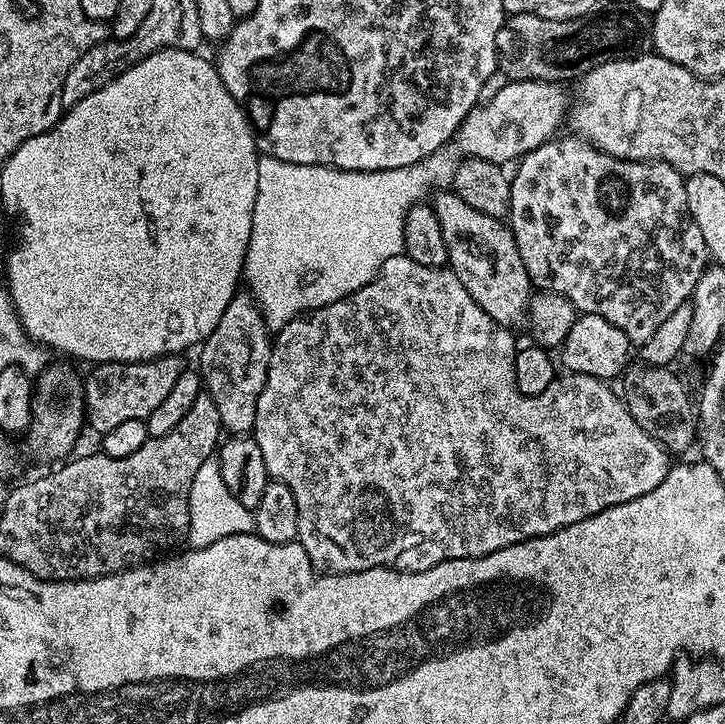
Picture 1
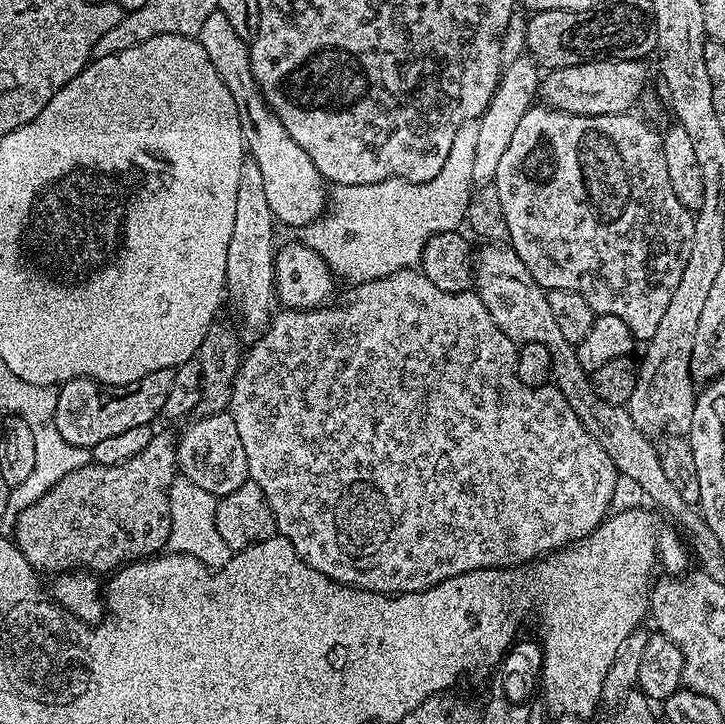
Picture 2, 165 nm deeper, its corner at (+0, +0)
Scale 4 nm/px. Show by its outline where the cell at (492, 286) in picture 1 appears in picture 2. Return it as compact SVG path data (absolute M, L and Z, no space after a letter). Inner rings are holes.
M485 243L481 248L481 252L479 249L474 256L474 291L486 310L490 310L490 318L494 318L498 330L515 340L517 345L538 342L546 346L552 359L551 383L562 394L562 398L570 402L570 410L578 414L582 426L586 426L598 446L610 454L610 462L614 462L617 473L635 480L642 487L645 497L650 502L652 500L657 509L662 508L669 515L667 517L684 516L684 510L689 510L693 505L682 498L666 477L657 445L635 425L627 407L611 404L597 396L590 373L582 366L582 362L578 362L576 345L566 342L562 330L558 330L558 321L550 311L548 292L536 281L534 274L526 270L526 262L522 262L522 258L518 258L510 246Z

